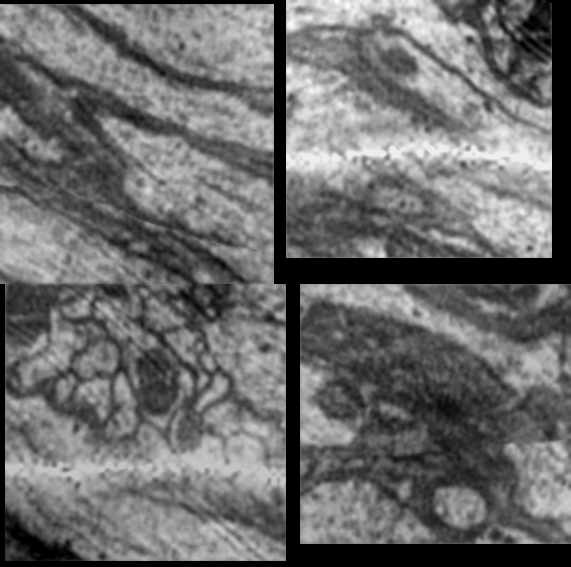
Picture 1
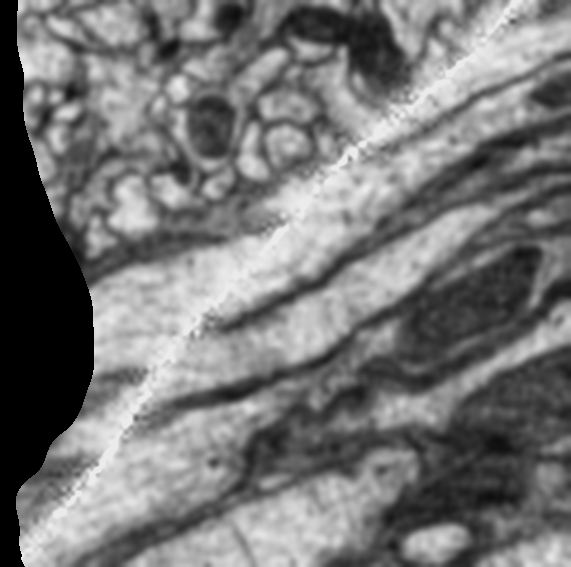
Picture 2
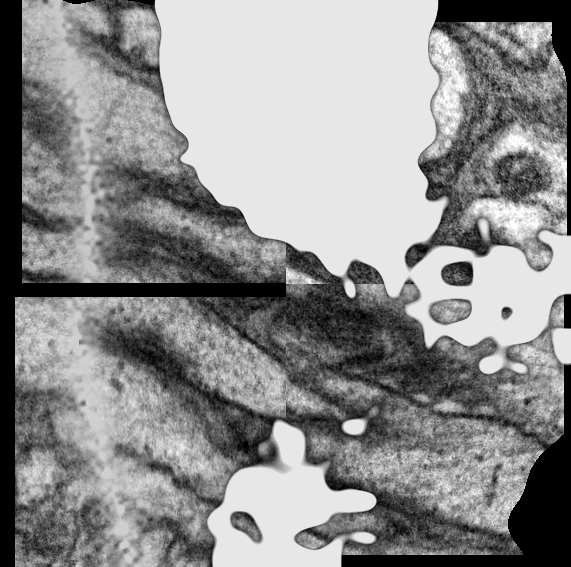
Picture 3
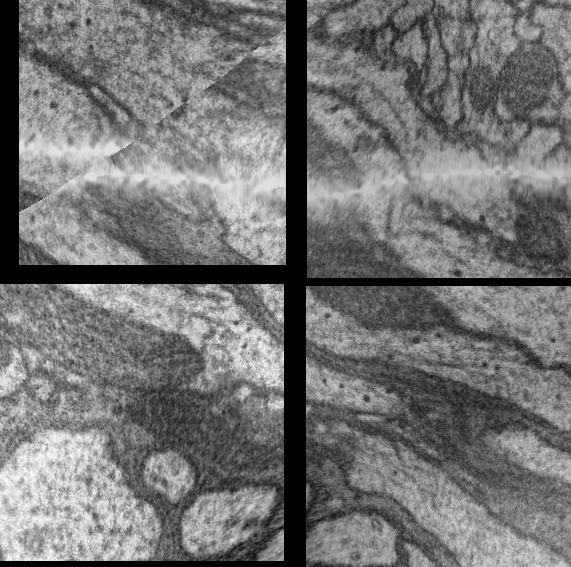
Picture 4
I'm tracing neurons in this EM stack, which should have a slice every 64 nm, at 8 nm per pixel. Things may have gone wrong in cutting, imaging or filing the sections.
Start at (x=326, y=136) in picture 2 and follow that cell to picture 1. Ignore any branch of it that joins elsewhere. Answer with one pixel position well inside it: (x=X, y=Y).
(x=63, y=387)

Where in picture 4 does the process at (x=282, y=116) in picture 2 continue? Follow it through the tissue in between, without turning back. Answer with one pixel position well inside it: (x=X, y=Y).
(x=416, y=2)

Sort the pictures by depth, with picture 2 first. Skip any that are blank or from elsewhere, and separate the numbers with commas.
2, 1, 3, 4

